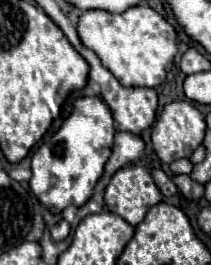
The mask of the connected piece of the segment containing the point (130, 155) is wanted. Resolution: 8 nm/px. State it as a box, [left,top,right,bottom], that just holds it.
[97,132,145,188]

